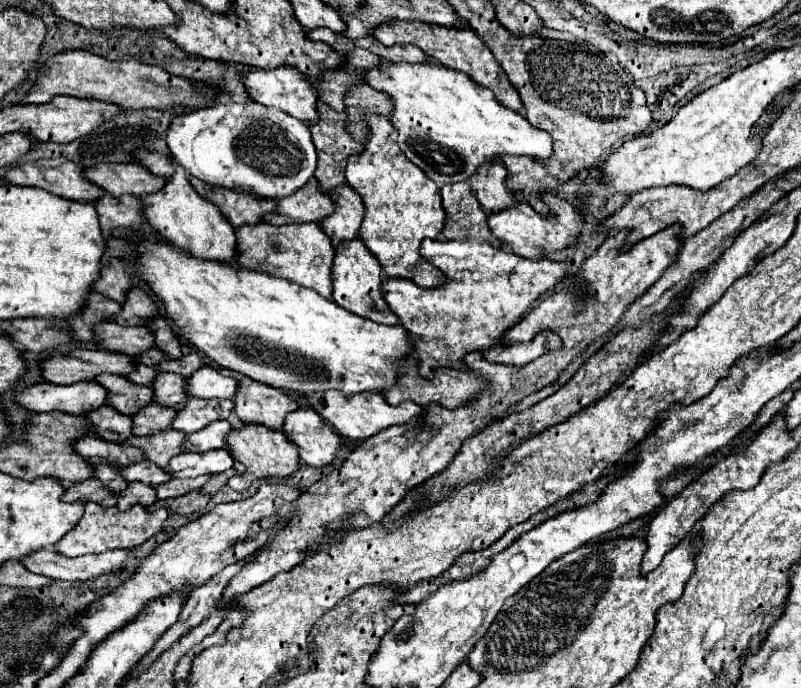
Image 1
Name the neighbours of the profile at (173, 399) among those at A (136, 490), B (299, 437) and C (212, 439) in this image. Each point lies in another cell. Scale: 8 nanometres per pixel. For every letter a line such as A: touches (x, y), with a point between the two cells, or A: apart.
A: apart
B: apart
C: apart

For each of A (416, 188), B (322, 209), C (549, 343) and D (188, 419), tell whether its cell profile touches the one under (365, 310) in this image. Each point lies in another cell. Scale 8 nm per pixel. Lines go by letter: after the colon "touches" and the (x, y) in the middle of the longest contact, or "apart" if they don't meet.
A: touches (373, 255)
B: apart
C: touches (388, 303)
D: apart

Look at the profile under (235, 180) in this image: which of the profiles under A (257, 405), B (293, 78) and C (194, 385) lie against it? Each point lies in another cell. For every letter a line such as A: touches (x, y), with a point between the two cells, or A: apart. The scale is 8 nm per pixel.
A: apart
B: touches (281, 111)
C: apart

